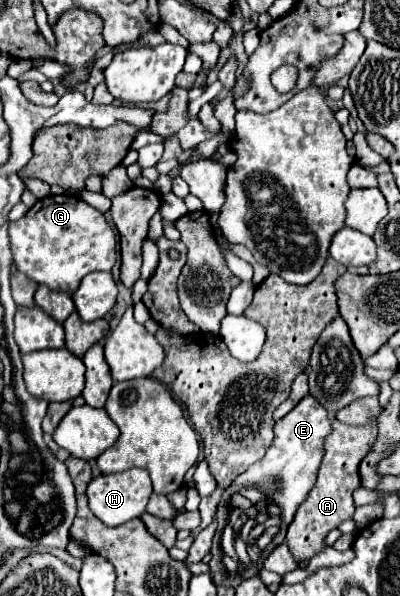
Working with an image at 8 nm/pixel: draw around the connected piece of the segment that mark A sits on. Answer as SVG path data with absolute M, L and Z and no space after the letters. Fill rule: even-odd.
M334 419L331 434L326 438L324 458L318 471L318 480L306 500L300 504L296 510L296 516L292 524L288 526L286 534L286 544L296 558L296 562L310 560L312 556L320 554L326 544L324 538L330 530L338 528L344 520L352 518L354 514L354 498L352 492L362 486L360 480L360 462L362 458L372 450L376 442L376 426L346 426L342 422Z

